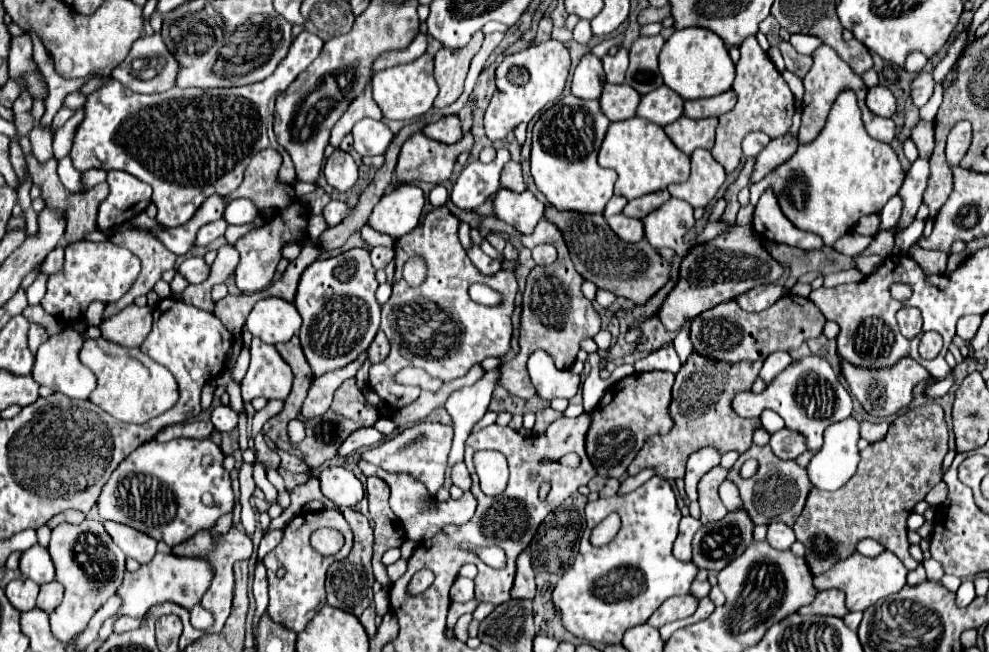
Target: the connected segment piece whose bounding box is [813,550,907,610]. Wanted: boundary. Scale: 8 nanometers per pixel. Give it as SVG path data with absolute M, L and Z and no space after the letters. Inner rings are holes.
M885 550L877 558L867 558L857 552L855 556L851 556L843 562L837 562L831 570L827 570L827 574L815 576L813 582L815 582L817 590L827 590L827 588L843 590L847 594L849 610L867 610L877 600L899 592L905 586L905 578L907 578L907 568L903 566L903 562L893 552Z

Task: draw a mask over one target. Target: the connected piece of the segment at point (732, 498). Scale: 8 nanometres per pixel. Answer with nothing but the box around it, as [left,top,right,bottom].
[719,480,741,510]

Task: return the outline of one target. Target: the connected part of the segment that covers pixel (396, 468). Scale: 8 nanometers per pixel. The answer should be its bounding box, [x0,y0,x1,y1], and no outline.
[361,422,453,508]

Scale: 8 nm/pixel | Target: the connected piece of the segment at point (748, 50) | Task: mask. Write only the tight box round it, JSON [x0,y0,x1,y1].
[711,38,795,174]

